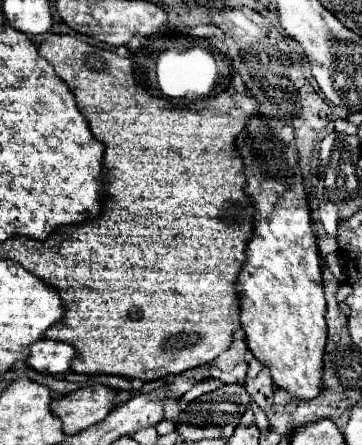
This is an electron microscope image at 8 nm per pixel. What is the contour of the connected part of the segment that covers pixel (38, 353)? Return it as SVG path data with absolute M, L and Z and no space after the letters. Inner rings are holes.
M40 339L36 343L30 343L30 357L26 359L26 365L42 375L60 375L70 369L70 361L76 357L74 349L60 341Z

